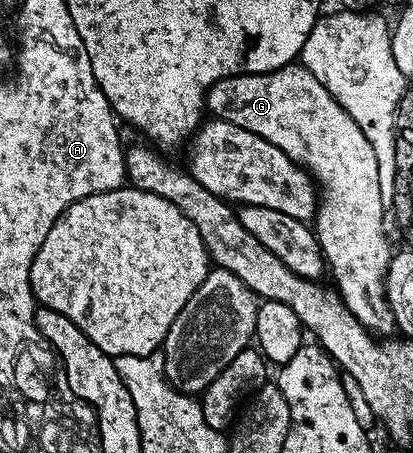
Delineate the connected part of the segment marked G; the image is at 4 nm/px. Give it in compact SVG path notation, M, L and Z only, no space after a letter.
M293 62L286 65L285 68L279 68L273 72L249 72L243 76L225 76L224 79L209 86L206 93L206 108L209 113L212 111L211 115L215 119L225 120L234 126L242 126L242 130L250 130L251 133L258 134L263 140L278 146L292 161L311 173L320 191L318 207L314 217L314 231L316 240L320 244L320 251L323 252L327 267L330 269L330 276L332 272L333 278L336 279L334 287L339 292L340 297L344 299L344 305L350 310L350 314L354 314L354 318L362 327L368 329L377 337L391 337L397 331L397 327L394 314L388 308L388 296L384 293L384 280L388 277L388 267L394 255L394 248L388 245L388 236L384 233L386 206L382 202L383 192L379 189L378 158L374 158L374 146L370 146L370 142L367 141L366 134L362 133L358 122L354 122L354 118L350 118L350 114L346 114L346 110L332 97L330 90L326 90L326 86L322 86L322 82L318 82L318 78L314 78L314 74L310 74L310 70L306 70L304 65L299 62Z

